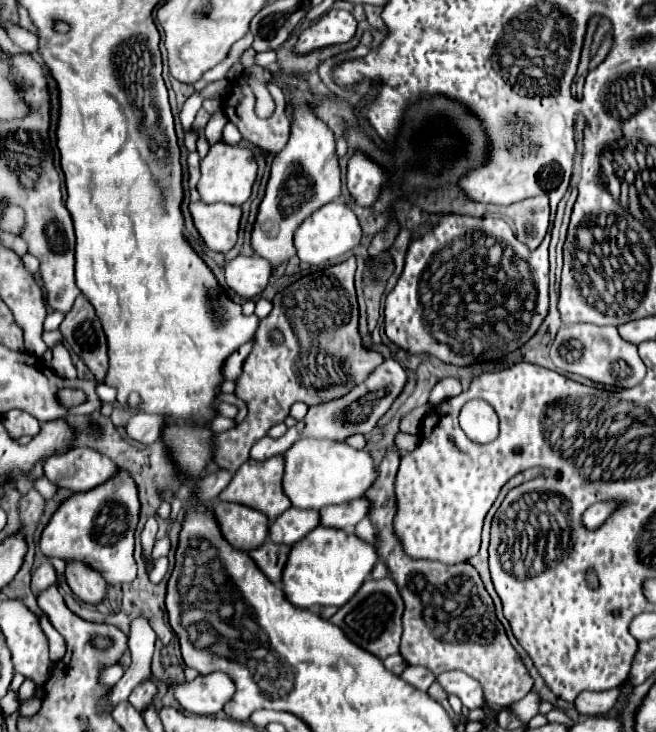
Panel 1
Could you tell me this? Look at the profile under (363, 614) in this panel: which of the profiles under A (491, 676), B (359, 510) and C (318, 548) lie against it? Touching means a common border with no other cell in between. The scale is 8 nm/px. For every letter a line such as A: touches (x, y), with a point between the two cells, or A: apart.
A: touches (403, 610)
B: apart
C: touches (353, 594)

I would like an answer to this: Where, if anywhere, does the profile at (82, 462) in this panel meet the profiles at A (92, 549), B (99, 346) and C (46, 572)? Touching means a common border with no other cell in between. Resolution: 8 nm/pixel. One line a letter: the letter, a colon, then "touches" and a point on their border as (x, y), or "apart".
A: touches (98, 485)
B: apart
C: apart

